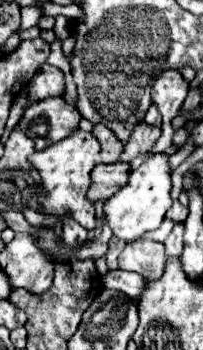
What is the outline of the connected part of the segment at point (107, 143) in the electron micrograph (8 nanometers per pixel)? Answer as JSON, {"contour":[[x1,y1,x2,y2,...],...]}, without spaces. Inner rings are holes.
{"contour":[[96,124,94,130,92,130,94,138,100,142,102,150,100,150,100,160,104,164,112,164,112,162,118,162,120,160,120,154,124,150,124,144,118,142,118,138,112,134,112,130,108,130,106,126,102,124]]}

